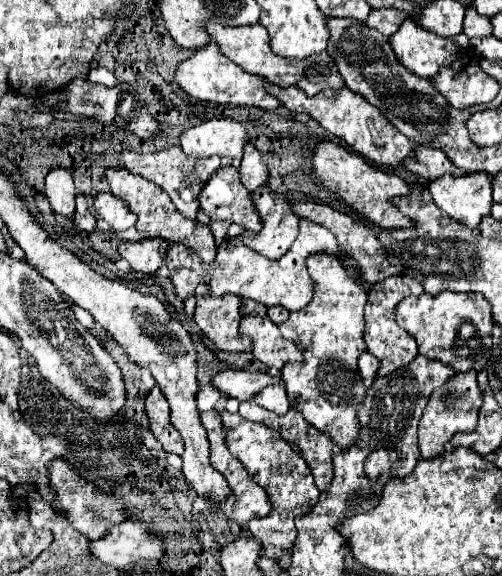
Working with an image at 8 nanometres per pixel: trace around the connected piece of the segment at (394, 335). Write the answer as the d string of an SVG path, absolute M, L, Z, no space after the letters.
M401 275L387 277L385 281L375 283L369 289L369 301L365 305L365 343L367 343L367 351L379 359L377 375L389 375L395 369L405 367L415 359L417 343L413 341L411 335L407 335L403 329L395 325L395 305L407 295L421 295L421 293L423 293L423 287L419 281L407 279Z

